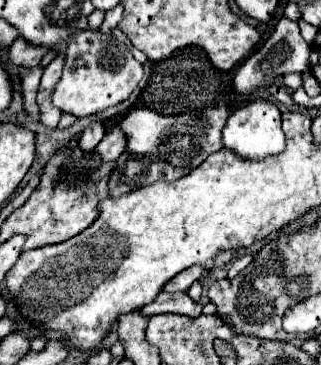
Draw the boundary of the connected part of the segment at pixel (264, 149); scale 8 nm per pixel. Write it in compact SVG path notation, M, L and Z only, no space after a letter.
M257 100L237 108L223 128L223 148L239 154L243 160L263 160L277 156L285 148L285 136L281 130L281 112L267 100Z

